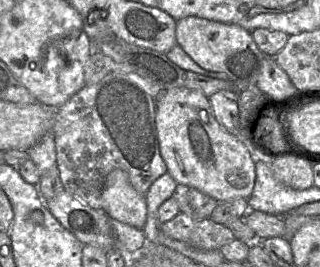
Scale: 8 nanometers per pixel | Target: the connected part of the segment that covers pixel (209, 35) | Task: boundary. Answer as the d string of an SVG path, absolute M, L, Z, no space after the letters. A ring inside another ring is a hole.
M197 16L182 18L176 23L177 44L205 70L227 74L236 85L236 94L256 86L261 65L266 56L256 45L251 32L237 24L213 21Z

